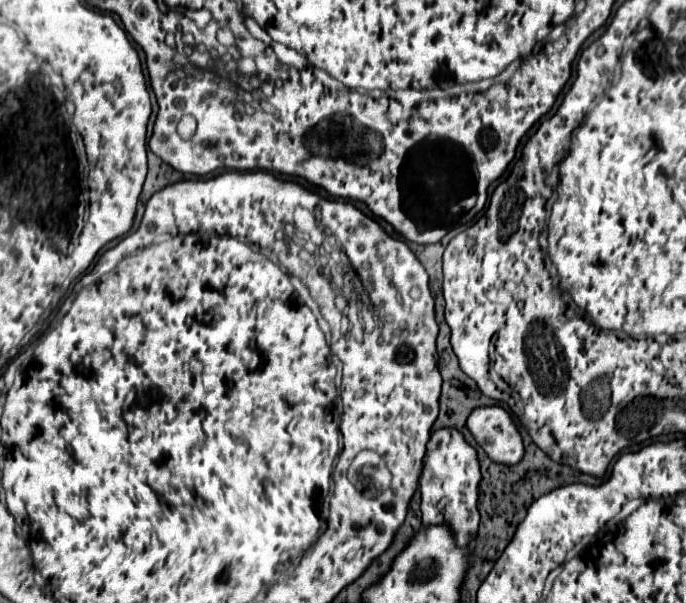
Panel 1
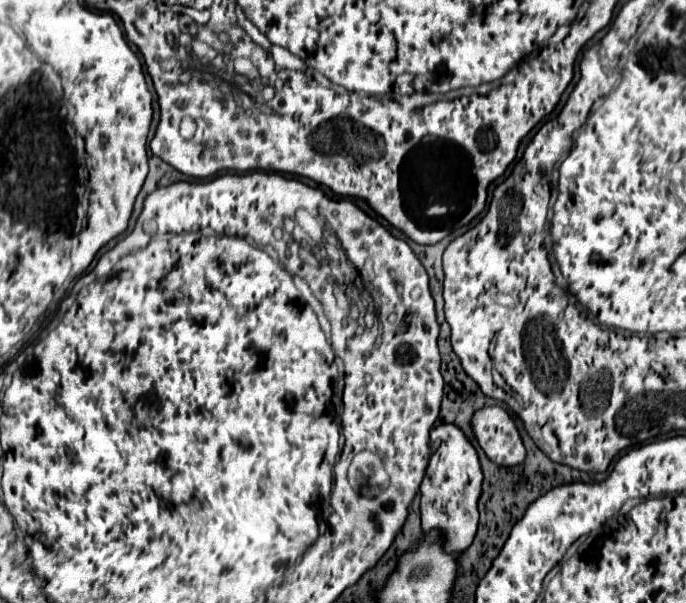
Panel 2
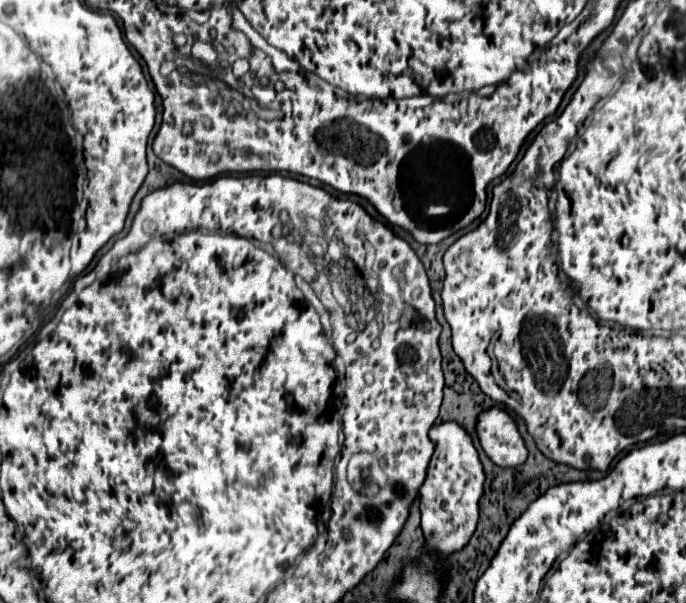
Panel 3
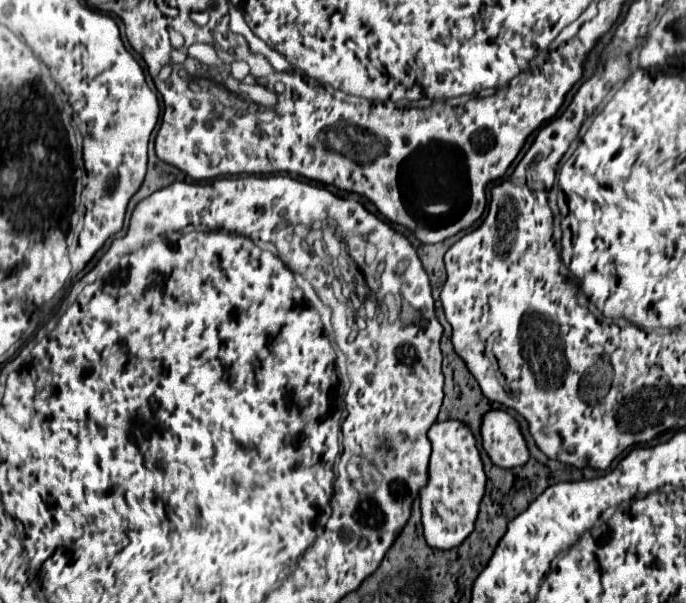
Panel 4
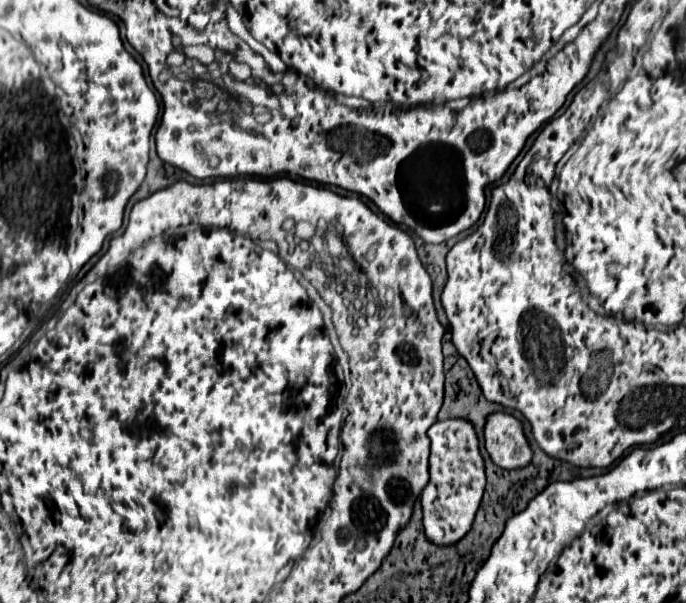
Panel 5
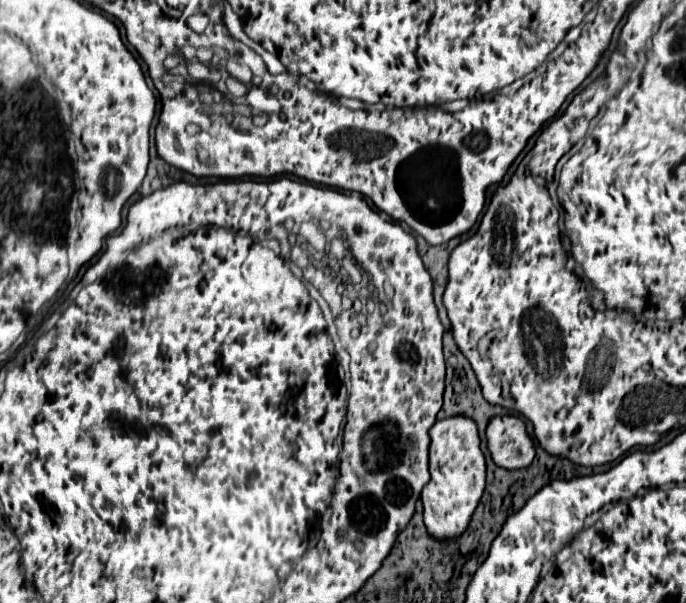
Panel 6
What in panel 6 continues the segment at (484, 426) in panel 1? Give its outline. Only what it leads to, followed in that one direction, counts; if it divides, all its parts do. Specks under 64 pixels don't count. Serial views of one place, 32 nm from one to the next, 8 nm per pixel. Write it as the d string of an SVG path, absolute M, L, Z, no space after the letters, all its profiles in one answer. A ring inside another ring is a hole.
M494 416L486 428L488 450L496 466L516 470L526 468L534 460L534 442L526 434L524 422L516 416Z

